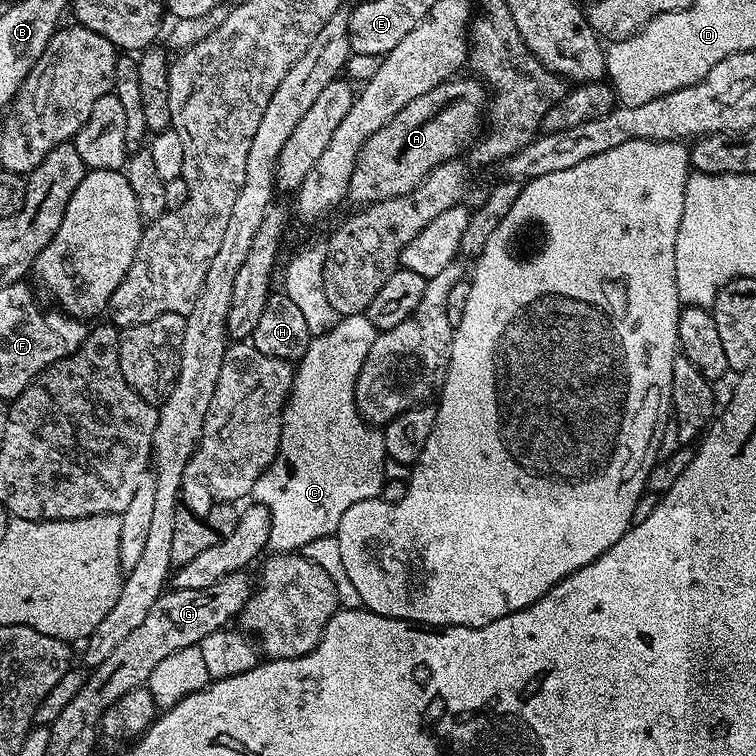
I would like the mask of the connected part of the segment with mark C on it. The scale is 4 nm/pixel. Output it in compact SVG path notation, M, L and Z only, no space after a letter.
M368 315L341 316L332 329L312 337L306 354L295 365L292 395L284 405L284 417L280 420L276 460L260 475L258 482L254 482L251 490L255 503L270 510L268 548L273 553L300 552L315 540L335 537L342 514L346 514L354 502L375 500L383 493L386 479L384 437L379 427L369 424L360 415L356 405L358 374L377 335Z

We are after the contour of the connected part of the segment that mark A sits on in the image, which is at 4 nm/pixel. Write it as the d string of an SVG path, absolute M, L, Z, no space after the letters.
M453 78L434 86L422 98L414 98L378 134L370 134L358 154L358 160L354 162L354 172L350 174L347 199L353 200L356 206L377 204L383 200L389 200L392 196L405 196L414 191L421 182L430 174L432 168L445 164L448 160L457 159L464 147L471 145L481 135L486 124L486 109L490 104L490 92L479 79L460 80Z

